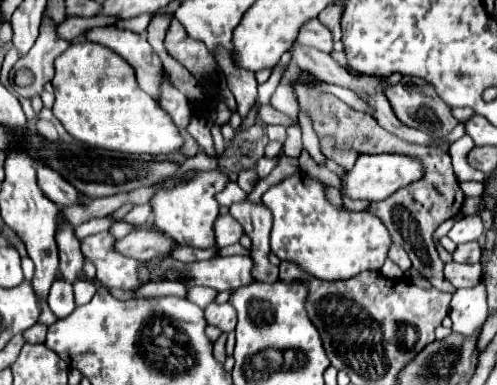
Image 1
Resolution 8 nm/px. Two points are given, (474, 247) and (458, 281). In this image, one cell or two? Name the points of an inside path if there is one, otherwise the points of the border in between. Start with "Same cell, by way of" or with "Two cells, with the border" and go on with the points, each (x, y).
Two cells, with the border (452, 259), (456, 261), (456, 263), (463, 264), (476, 264), (480, 262)

